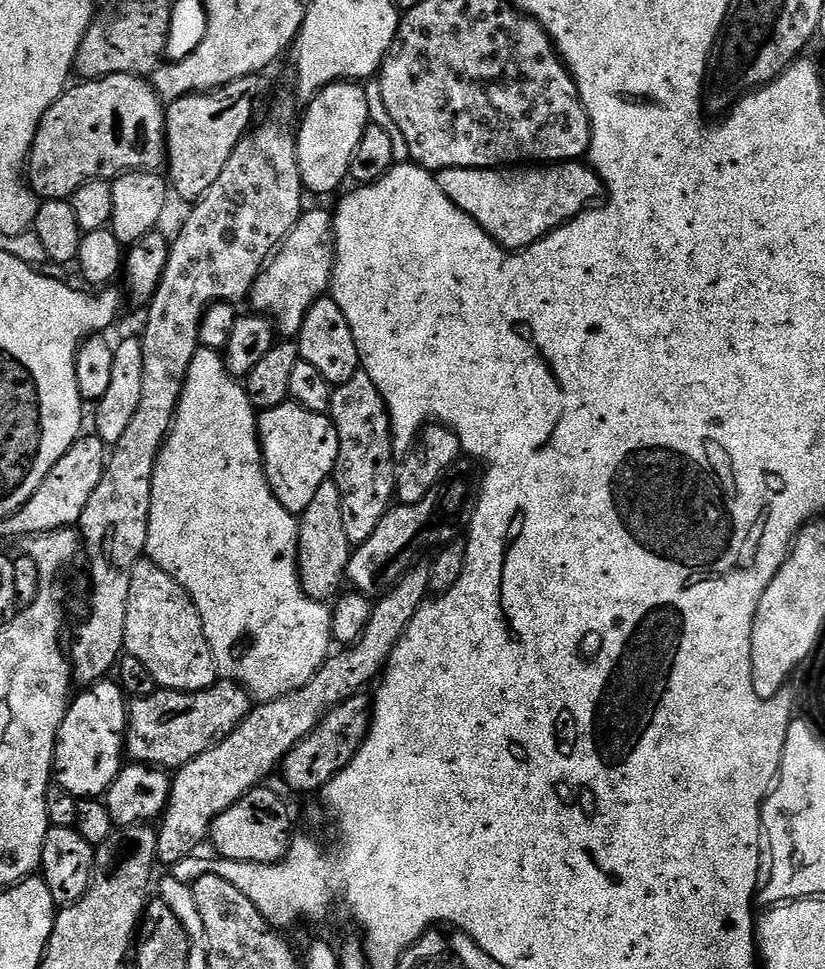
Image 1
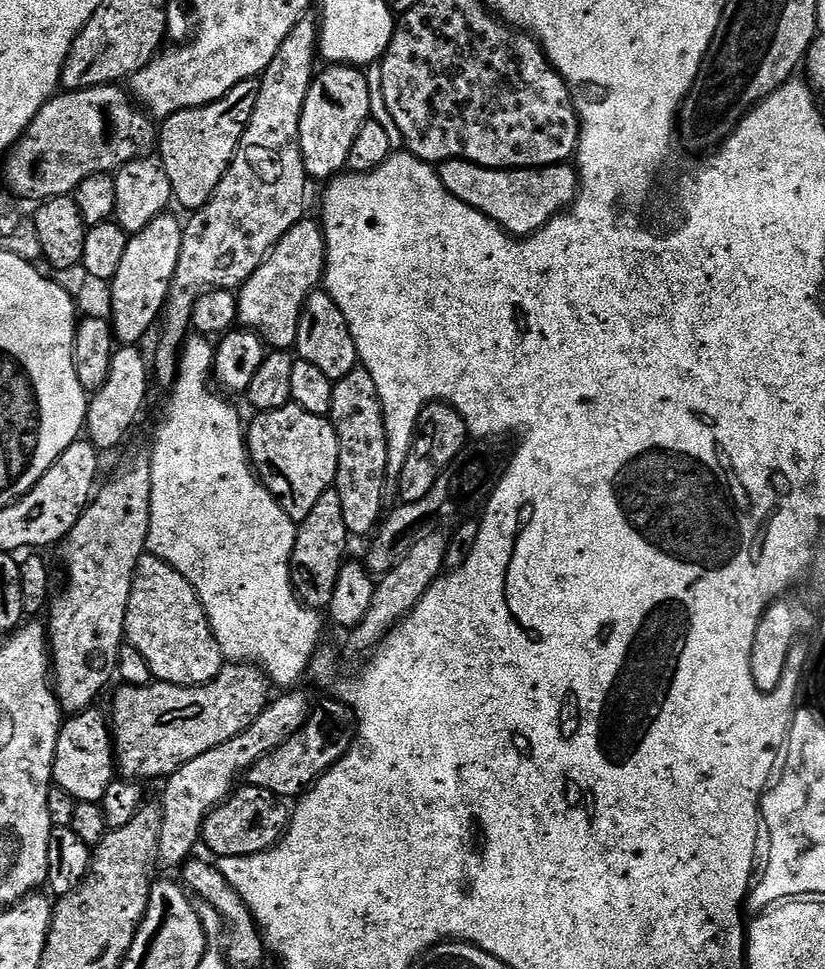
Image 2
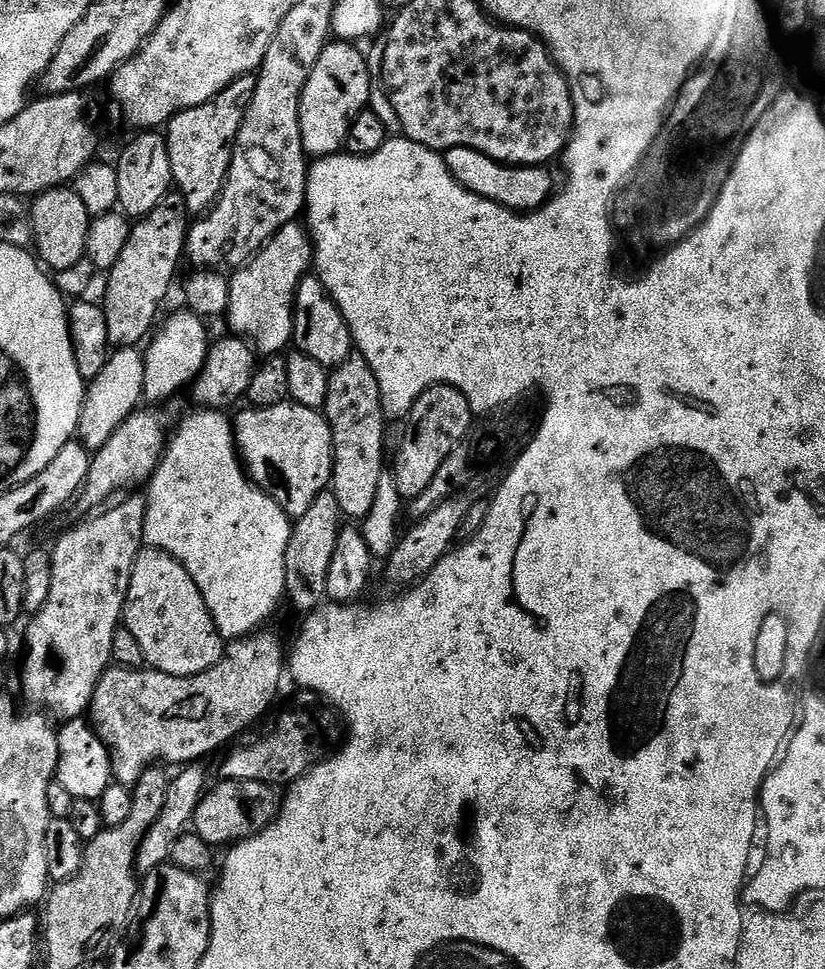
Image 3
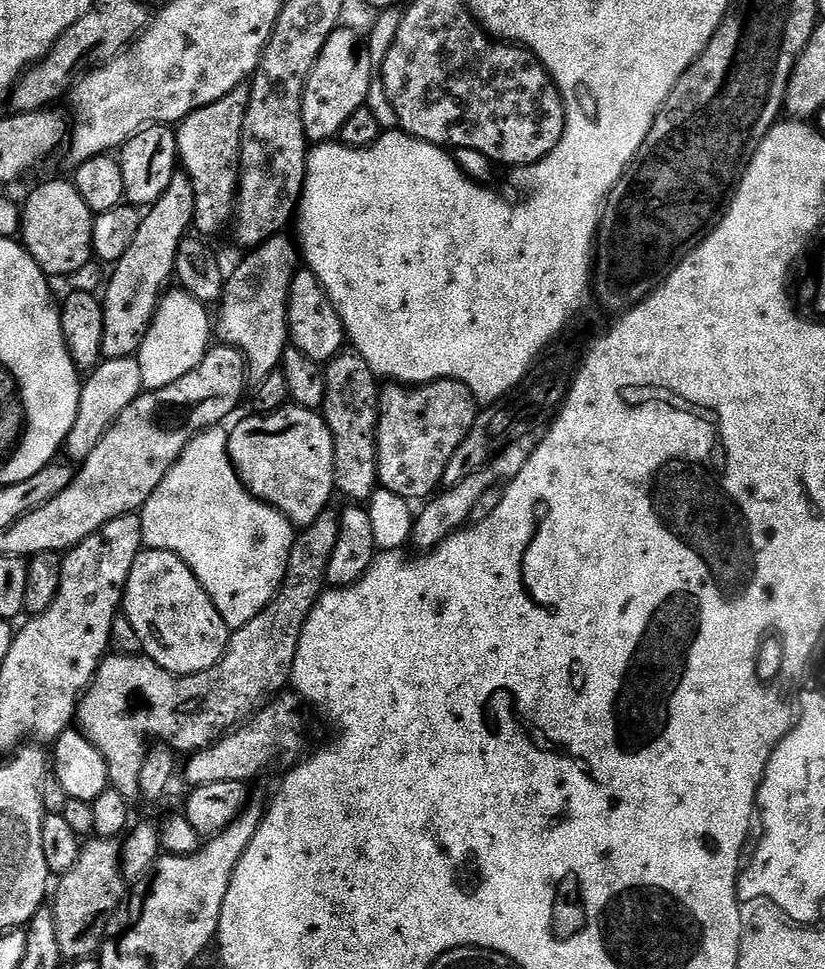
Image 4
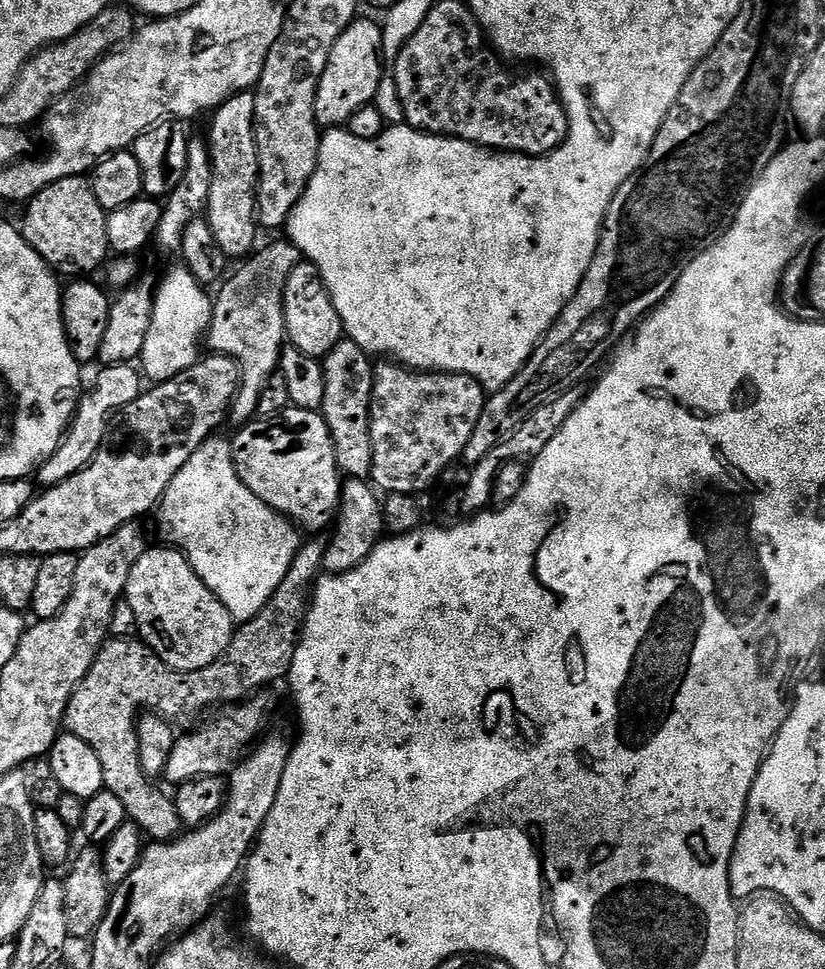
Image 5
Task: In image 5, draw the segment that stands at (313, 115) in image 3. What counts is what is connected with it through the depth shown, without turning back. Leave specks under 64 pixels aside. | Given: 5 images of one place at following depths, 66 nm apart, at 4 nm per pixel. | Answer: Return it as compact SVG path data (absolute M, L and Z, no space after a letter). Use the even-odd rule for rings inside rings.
M357 18L348 25L348 29L340 35L338 42L330 50L330 58L326 62L326 70L322 70L322 78L318 82L314 110L316 122L321 129L331 130L337 126L347 125L350 114L354 110L362 110L362 106L373 103L379 82L380 47L386 43L383 27L372 20Z

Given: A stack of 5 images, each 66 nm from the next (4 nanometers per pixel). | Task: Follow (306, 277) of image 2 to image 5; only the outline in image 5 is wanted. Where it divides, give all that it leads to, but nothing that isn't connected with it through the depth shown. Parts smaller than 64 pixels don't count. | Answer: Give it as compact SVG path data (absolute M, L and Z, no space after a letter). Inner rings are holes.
M283 243L253 251L241 263L245 264L219 285L220 293L215 293L212 301L212 317L208 323L206 344L207 347L208 344L212 347L209 349L213 353L232 356L240 364L240 389L236 391L236 398L230 409L231 419L240 420L239 422L247 422L256 416L258 394L273 372L277 371L280 349L286 344L284 287L292 267L301 263L302 257L293 244Z

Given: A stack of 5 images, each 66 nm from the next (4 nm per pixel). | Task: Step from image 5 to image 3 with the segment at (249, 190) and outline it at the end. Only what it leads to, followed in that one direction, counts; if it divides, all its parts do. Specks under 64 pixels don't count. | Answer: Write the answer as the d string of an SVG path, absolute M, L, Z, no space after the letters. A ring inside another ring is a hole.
M255 75L240 76L210 102L202 106L194 106L190 110L182 110L173 120L168 121L166 139L172 179L178 182L178 188L180 184L181 190L184 191L184 196L188 199L189 213L190 211L203 213L209 207L213 196L212 184L208 180L223 182L228 177L236 135L240 132L244 112L250 106L250 98L255 89Z

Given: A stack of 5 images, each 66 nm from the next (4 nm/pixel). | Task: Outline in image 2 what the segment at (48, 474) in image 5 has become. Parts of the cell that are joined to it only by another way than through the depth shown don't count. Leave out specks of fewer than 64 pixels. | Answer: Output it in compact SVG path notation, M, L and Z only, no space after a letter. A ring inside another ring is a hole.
M120 346L113 351L108 381L95 392L88 402L86 436L97 450L116 448L128 436L128 431L136 424L144 399L150 388L150 364L136 346Z

